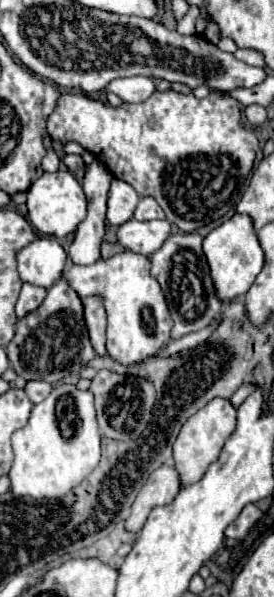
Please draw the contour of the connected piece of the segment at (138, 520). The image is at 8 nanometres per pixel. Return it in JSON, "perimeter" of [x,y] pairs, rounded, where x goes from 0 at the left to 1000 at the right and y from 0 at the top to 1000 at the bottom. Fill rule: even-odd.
{"perimeter":[[[624,781],[573,784],[536,801],[515,824],[500,827],[500,834],[478,848],[478,861],[456,871],[456,888],[464,891],[507,891],[522,884],[522,874],[536,871],[544,858],[566,848],[624,844],[639,838],[646,824],[653,824],[653,797],[646,797],[639,784],[624,784]]]}

